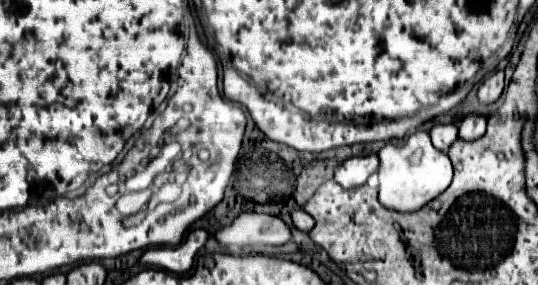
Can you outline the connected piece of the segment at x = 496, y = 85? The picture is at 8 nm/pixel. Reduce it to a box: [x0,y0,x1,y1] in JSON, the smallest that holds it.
[479,72,503,104]

